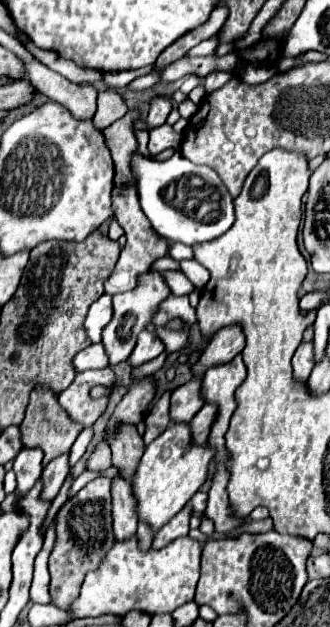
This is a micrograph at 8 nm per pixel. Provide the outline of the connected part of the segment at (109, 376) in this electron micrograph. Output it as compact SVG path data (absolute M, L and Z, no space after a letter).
M112 368L78 372L74 382L66 390L62 390L62 394L58 394L58 400L74 422L92 426L106 410L108 398L90 398L90 390L94 384L108 384L110 388L114 386L114 380L116 374L112 372Z

